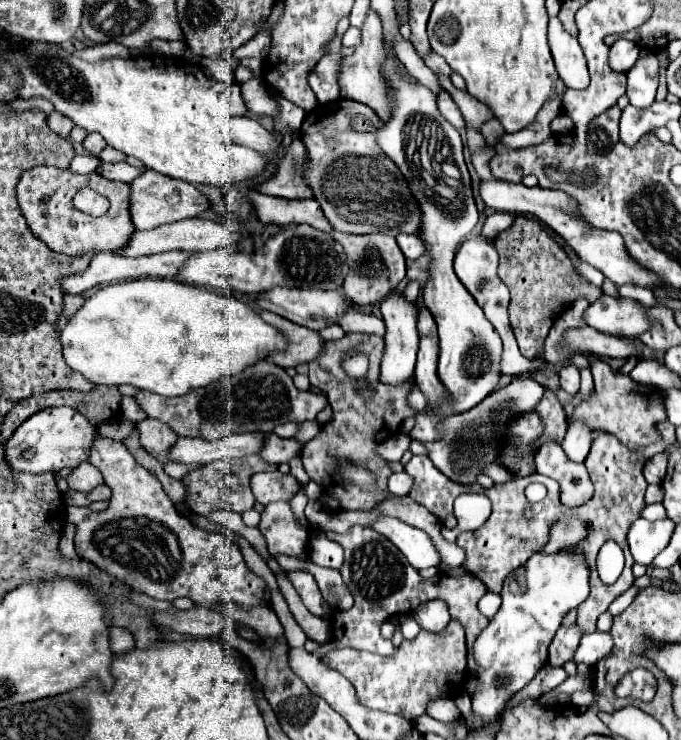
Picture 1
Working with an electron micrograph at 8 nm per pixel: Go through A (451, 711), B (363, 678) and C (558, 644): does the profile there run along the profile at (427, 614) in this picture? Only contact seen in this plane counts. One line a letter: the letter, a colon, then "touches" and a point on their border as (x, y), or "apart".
A: apart
B: touches (437, 632)
C: apart

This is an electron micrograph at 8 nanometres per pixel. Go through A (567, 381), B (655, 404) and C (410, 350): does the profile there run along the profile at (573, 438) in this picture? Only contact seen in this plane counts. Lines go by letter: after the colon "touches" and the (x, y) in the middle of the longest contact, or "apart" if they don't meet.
A: apart
B: touches (582, 424)
C: apart

